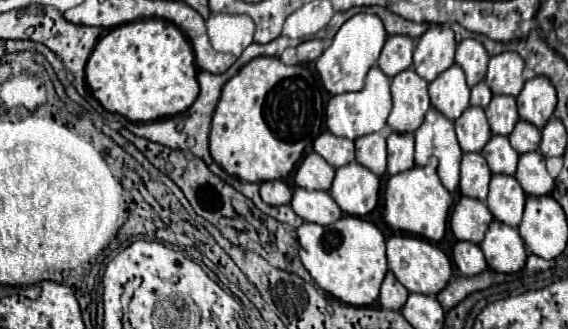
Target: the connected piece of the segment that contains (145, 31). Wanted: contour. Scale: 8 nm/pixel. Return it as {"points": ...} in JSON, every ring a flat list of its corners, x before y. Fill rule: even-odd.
{"points":[[142,18,112,28,106,36,102,36,96,42,86,62,86,82,94,98,108,112,122,114,132,122,152,122,152,120,162,120,186,112,194,104,200,92,196,76,198,76,198,68,194,62,194,52,190,42,186,40,186,36,176,24,162,18]]}

